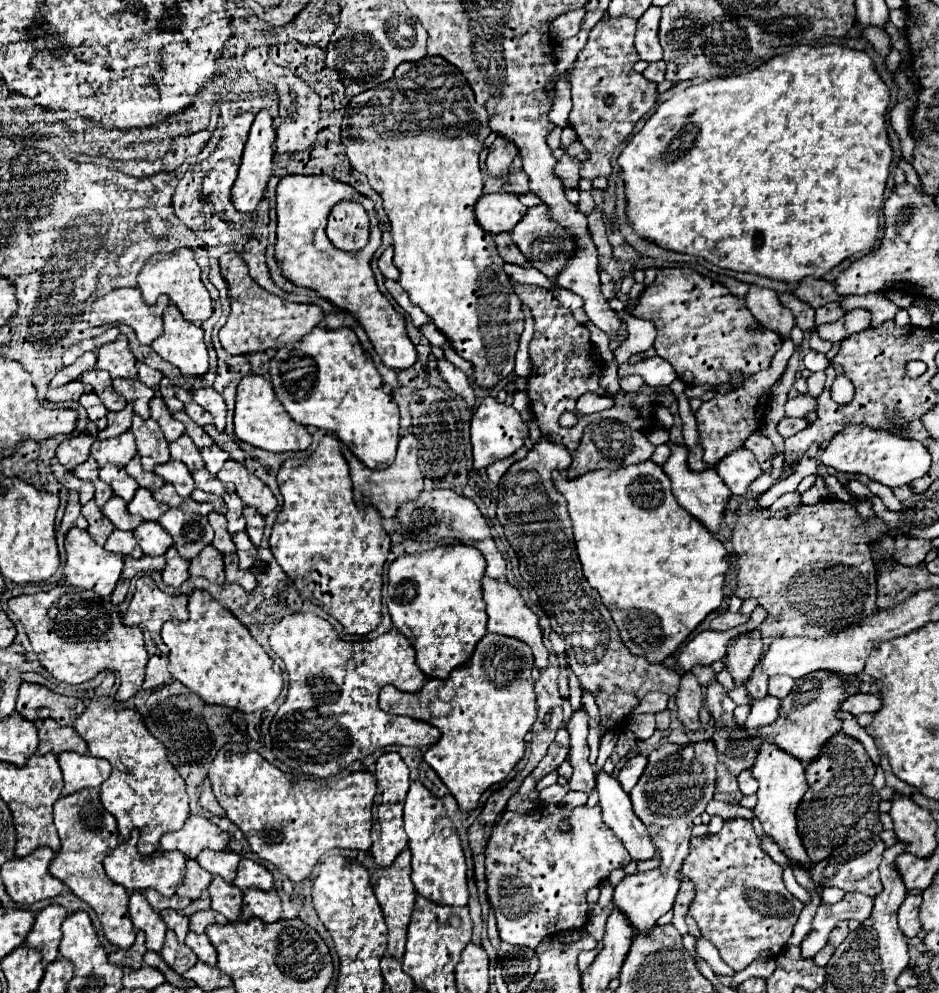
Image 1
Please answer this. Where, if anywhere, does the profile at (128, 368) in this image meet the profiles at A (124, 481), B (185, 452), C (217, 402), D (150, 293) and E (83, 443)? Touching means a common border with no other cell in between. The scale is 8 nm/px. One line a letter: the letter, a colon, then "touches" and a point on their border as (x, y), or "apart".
A: apart
B: apart
C: apart
D: apart
E: apart

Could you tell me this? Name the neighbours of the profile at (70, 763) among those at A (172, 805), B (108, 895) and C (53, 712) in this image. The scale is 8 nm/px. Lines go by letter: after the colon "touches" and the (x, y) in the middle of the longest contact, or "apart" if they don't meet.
A: touches (108, 763)
B: touches (80, 789)
C: apart

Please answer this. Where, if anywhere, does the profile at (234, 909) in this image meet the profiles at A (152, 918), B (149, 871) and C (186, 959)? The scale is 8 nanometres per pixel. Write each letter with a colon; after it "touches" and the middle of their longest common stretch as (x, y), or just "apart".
A: apart
B: apart
C: apart

